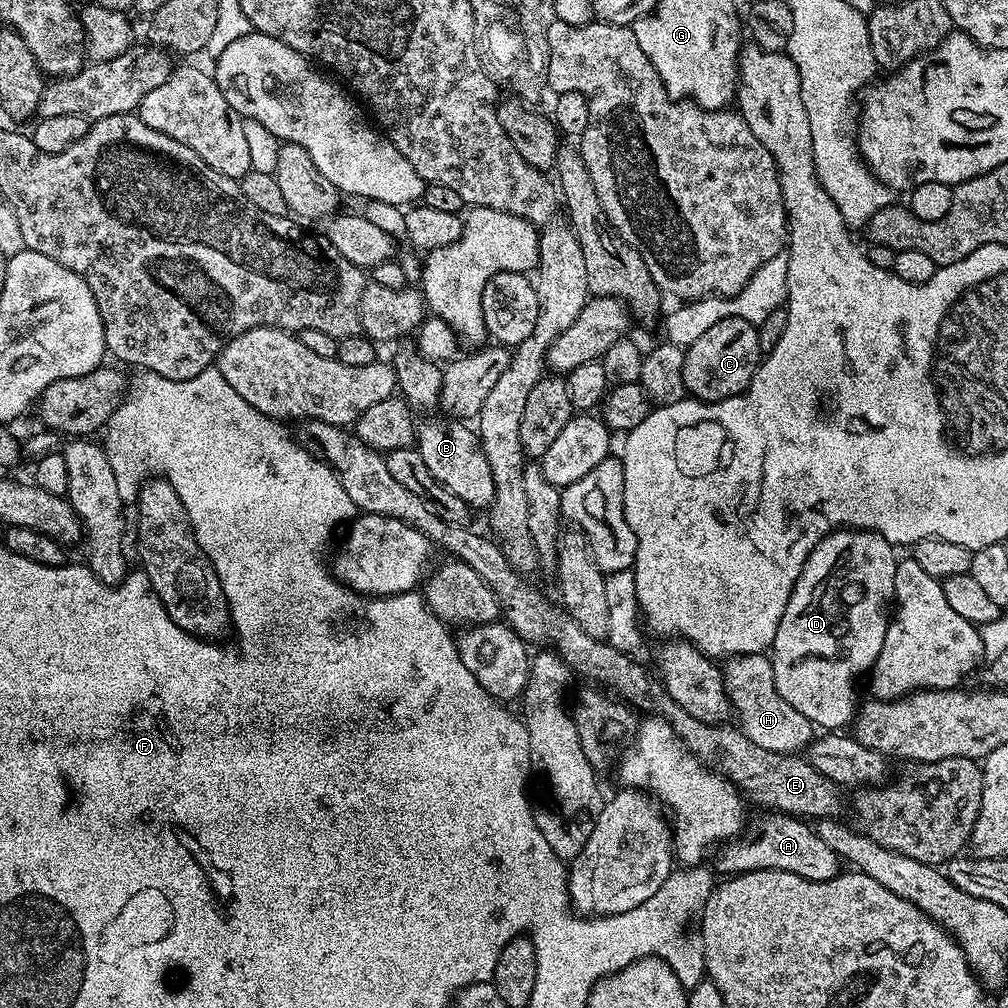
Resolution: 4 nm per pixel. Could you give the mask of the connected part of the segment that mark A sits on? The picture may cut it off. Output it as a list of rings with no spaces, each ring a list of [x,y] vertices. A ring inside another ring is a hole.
[[[787,814],[764,815],[768,816],[758,817],[753,824],[751,821],[739,836],[715,849],[714,868],[717,873],[739,874],[773,868],[793,872],[814,882],[822,882],[840,875],[842,871],[840,857],[834,850],[830,850],[830,846],[826,846],[826,842],[822,842],[822,838],[811,823]]]

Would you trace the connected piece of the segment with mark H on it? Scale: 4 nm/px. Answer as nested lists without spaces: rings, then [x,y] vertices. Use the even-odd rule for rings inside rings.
[[[765,653],[740,655],[737,658],[727,659],[725,664],[725,668],[722,668],[724,689],[728,691],[728,700],[732,704],[736,718],[740,720],[738,727],[746,734],[746,738],[750,738],[750,742],[754,742],[757,746],[762,746],[762,750],[774,750],[783,756],[803,753],[814,739],[814,726],[805,716],[798,714],[794,706],[790,706],[790,702],[782,698],[782,694],[776,692],[771,659]]]

